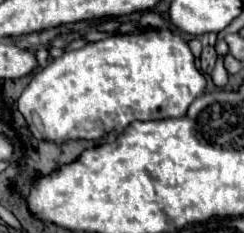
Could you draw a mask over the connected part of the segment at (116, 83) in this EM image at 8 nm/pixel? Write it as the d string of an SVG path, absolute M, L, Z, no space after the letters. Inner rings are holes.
M145 29L141 33L135 33L135 35L115 35L115 37L109 37L109 39L103 39L103 41L97 41L97 43L89 43L85 45L83 49L79 51L67 51L65 55L53 59L45 69L37 71L31 79L31 83L27 85L27 89L21 93L19 97L19 109L29 125L29 131L33 133L33 137L45 137L47 141L65 141L65 139L101 139L105 135L119 135L131 121L149 121L149 119L167 119L167 117L183 117L187 107L193 103L195 97L199 97L203 91L205 91L205 75L193 65L193 53L189 51L189 45L187 41L179 35L179 33L173 33L169 29L161 29L161 31L155 31L155 29Z

